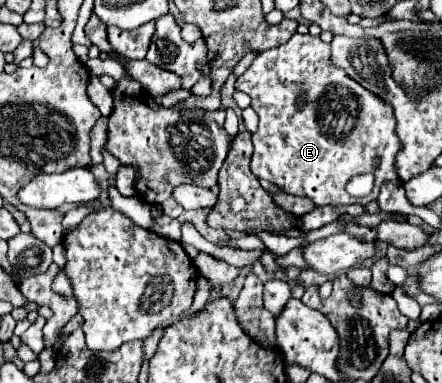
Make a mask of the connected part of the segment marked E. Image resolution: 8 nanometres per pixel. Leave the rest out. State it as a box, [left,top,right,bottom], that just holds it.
[235,34,399,206]

